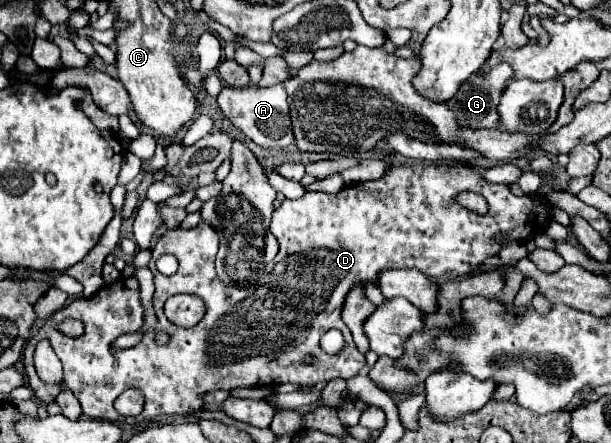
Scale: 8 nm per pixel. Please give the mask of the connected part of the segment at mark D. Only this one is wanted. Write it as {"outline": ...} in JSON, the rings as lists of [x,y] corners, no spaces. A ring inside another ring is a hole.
{"outline":[[[402,165],[392,167],[382,179],[378,181],[366,181],[366,183],[354,183],[346,185],[342,191],[330,195],[322,191],[306,193],[300,199],[284,199],[282,205],[274,211],[270,231],[278,239],[278,255],[266,265],[264,273],[264,285],[256,285],[254,289],[246,291],[232,291],[232,287],[226,287],[216,271],[214,271],[214,257],[218,251],[218,233],[214,233],[214,227],[208,221],[200,221],[194,229],[170,229],[166,231],[158,243],[152,249],[150,259],[150,271],[154,273],[154,313],[158,317],[160,329],[170,333],[170,343],[164,347],[158,347],[154,343],[154,333],[144,333],[142,343],[138,343],[132,349],[122,351],[110,351],[110,345],[124,333],[140,331],[144,325],[144,307],[140,301],[140,289],[138,281],[134,277],[120,277],[118,281],[104,285],[94,297],[90,299],[74,299],[60,311],[56,311],[50,319],[44,321],[40,331],[30,337],[24,349],[24,367],[28,377],[28,387],[34,391],[36,399],[44,403],[52,403],[54,397],[62,387],[68,387],[70,391],[76,391],[76,397],[82,405],[82,413],[92,419],[106,419],[106,421],[120,421],[120,423],[140,423],[150,421],[156,415],[190,415],[202,409],[204,393],[210,393],[214,389],[238,389],[238,387],[256,387],[256,385],[280,385],[280,383],[298,383],[298,385],[316,385],[320,381],[330,381],[336,377],[352,379],[362,369],[364,357],[356,349],[352,341],[350,329],[346,329],[340,311],[342,301],[346,299],[346,293],[350,291],[350,285],[358,281],[362,289],[366,283],[376,283],[378,273],[382,269],[404,269],[414,267],[420,269],[424,275],[432,279],[440,279],[446,275],[446,279],[456,279],[460,275],[472,273],[478,265],[482,265],[488,257],[494,257],[500,253],[504,241],[494,239],[494,235],[502,233],[504,237],[526,243],[542,229],[546,231],[550,223],[550,203],[546,197],[534,193],[534,195],[522,195],[516,197],[510,193],[508,185],[496,185],[486,181],[476,169],[470,165]],[[462,191],[472,191],[482,197],[486,197],[488,211],[486,215],[480,215],[476,211],[470,211],[462,207],[456,201],[456,195]],[[162,253],[174,253],[180,261],[180,267],[174,275],[166,277],[156,269],[156,259]],[[176,293],[192,293],[198,295],[206,303],[206,315],[202,321],[190,329],[178,327],[170,323],[162,311],[164,301],[170,295]],[[74,317],[84,323],[84,335],[70,339],[56,331],[56,325],[66,319]],[[328,329],[340,329],[344,335],[344,349],[330,355],[320,347],[320,339]],[[48,337],[52,341],[54,353],[64,365],[64,381],[62,385],[46,385],[38,379],[32,353],[40,339]],[[306,357],[316,357],[314,365],[306,365]],[[136,387],[142,389],[146,395],[144,411],[136,417],[124,417],[114,409],[114,399],[124,393],[126,389]]]}

